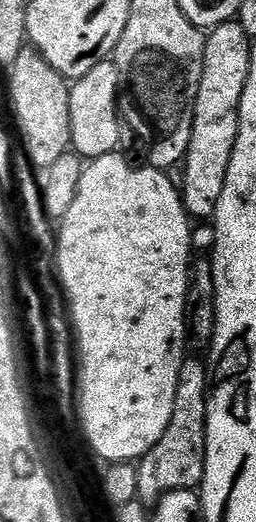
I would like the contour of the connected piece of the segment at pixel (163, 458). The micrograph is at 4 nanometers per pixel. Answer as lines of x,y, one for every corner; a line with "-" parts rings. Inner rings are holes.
183,358
176,385
176,405
172,421
157,445
142,456
138,468
138,499
154,505
170,491
194,491
201,488
206,472
206,400
212,379
205,362

